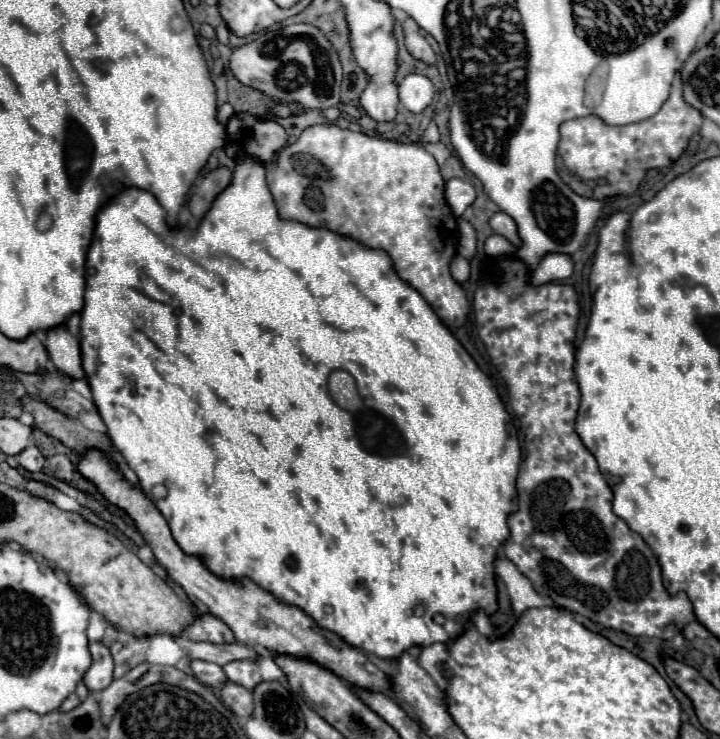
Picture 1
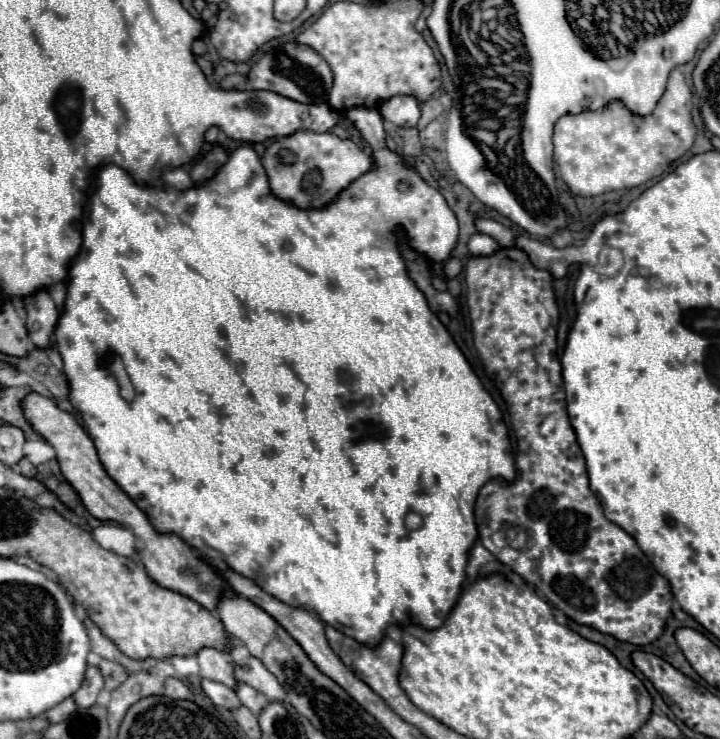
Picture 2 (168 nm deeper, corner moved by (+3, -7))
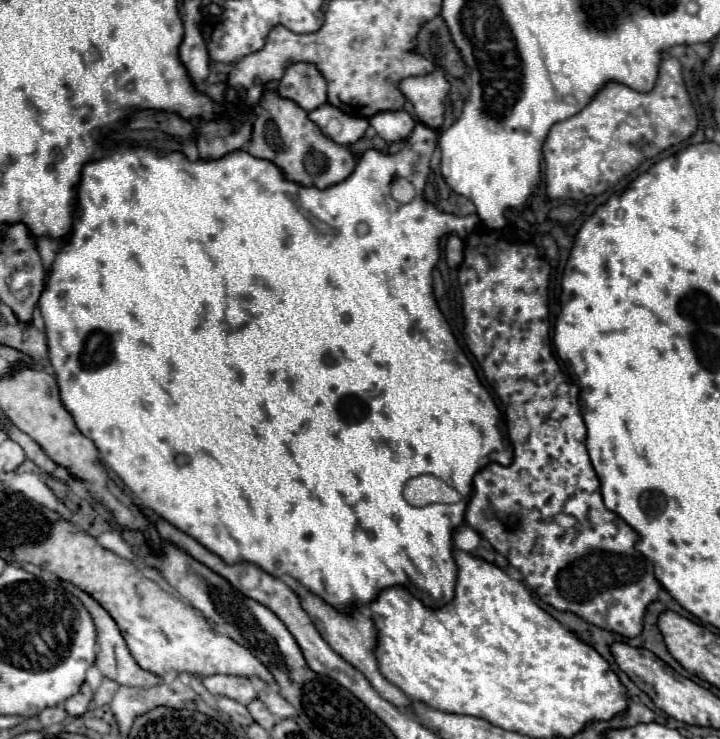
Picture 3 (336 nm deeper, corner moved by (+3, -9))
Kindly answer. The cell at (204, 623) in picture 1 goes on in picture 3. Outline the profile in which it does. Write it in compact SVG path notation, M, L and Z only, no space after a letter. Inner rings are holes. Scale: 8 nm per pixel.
M208 676L208 678L202 678L204 686L208 688L210 694L214 696L226 696L226 698L232 698L244 706L250 704L250 700L256 700L258 698L258 692L256 688L250 684L248 678L240 678L240 676Z

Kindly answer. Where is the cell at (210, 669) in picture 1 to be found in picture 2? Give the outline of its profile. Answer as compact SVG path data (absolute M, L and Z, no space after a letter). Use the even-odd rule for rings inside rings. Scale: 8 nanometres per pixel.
M204 678L202 680L202 690L204 694L216 704L216 706L222 706L222 708L228 708L228 710L234 710L240 706L240 700L236 696L236 692L220 682L214 682L214 680L208 680Z

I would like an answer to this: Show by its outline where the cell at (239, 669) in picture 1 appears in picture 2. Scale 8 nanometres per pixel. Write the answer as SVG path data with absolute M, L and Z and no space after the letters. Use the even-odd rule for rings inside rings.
M244 682L236 684L236 686L234 686L234 690L236 690L236 694L238 694L240 702L242 702L244 706L248 706L254 714L258 714L258 712L268 704L268 698L266 698L264 694L260 694L258 690L254 690L252 686L246 686Z

